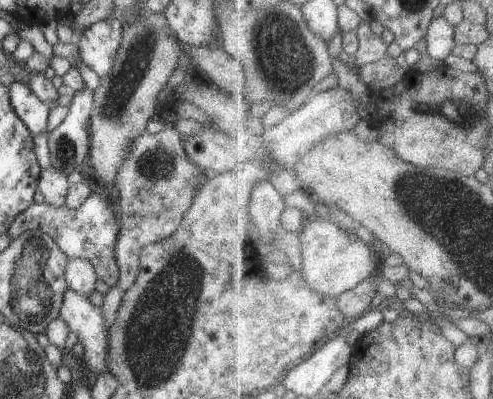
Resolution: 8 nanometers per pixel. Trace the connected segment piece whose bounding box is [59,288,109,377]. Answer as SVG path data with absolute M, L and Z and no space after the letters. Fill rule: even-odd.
M69 288L64 294L59 317L68 324L78 342L82 344L81 362L96 377L108 370L106 354L108 354L109 331L102 307L96 307L90 299L76 290Z

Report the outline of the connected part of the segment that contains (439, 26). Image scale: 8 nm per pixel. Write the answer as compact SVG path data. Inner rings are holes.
M445 15L434 18L426 40L428 40L429 54L436 60L444 62L450 54L454 53L454 48L458 45L456 27Z

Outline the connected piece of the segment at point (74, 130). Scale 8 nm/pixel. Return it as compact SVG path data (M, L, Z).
M84 88L73 95L64 121L47 134L51 166L66 175L84 170L90 154L88 120L94 106L93 92Z

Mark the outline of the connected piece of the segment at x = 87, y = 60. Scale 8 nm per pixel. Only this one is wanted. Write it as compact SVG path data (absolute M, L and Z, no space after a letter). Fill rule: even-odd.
M110 16L92 24L76 40L81 62L100 77L114 66L122 42L122 24L123 21Z

